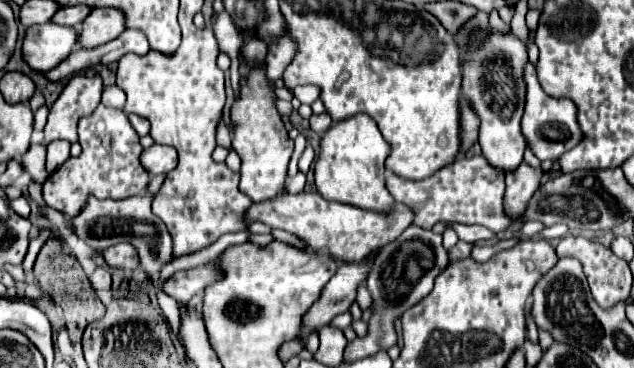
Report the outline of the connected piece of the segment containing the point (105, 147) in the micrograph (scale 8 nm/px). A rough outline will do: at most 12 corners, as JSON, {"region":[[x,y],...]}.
{"region":[[124,111],[80,119],[82,153],[42,185],[46,205],[78,215],[88,193],[146,191],[142,147]]}

